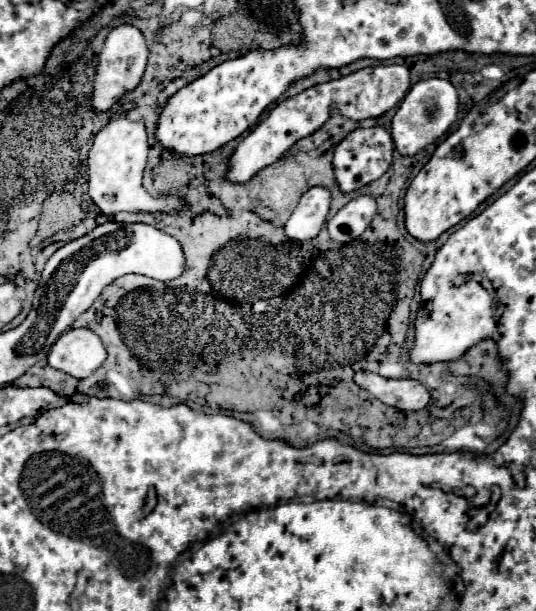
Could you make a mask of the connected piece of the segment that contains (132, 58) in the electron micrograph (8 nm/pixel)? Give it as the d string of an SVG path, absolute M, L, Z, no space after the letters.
M124 25L124 27L116 27L110 31L110 35L104 43L104 49L98 57L98 71L96 71L94 89L90 95L92 111L96 111L96 113L110 111L126 93L132 93L138 87L138 83L144 75L144 69L146 69L146 59L148 59L146 51L148 51L146 41L136 27Z

